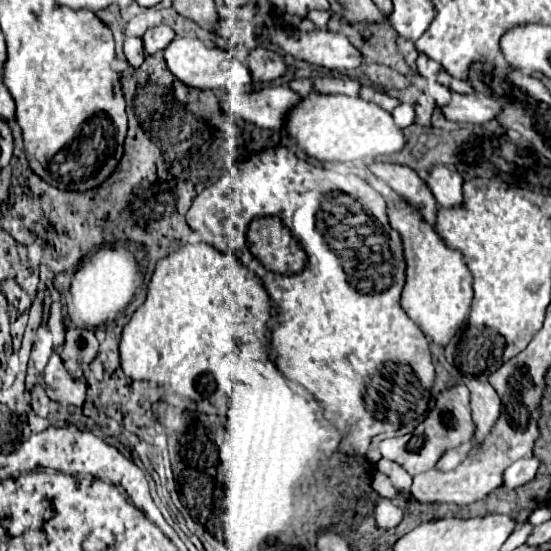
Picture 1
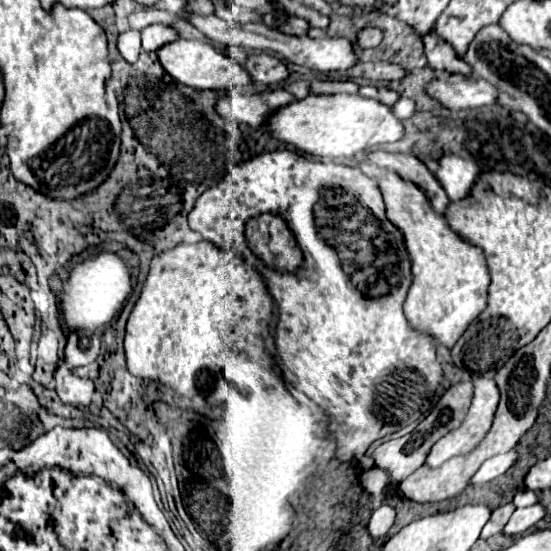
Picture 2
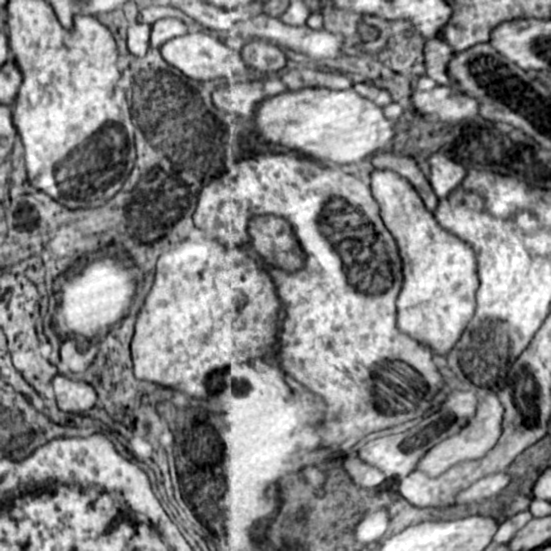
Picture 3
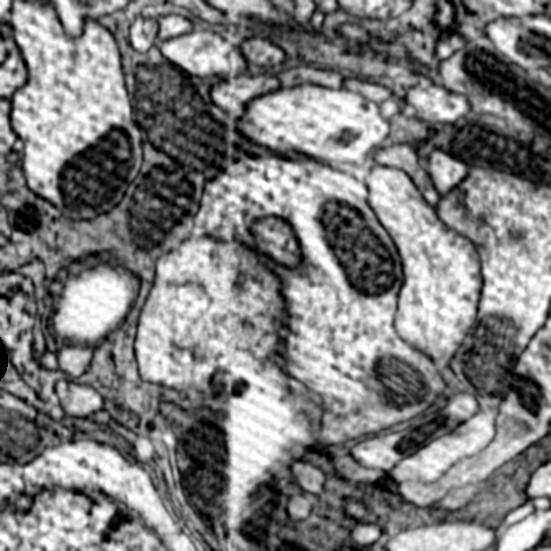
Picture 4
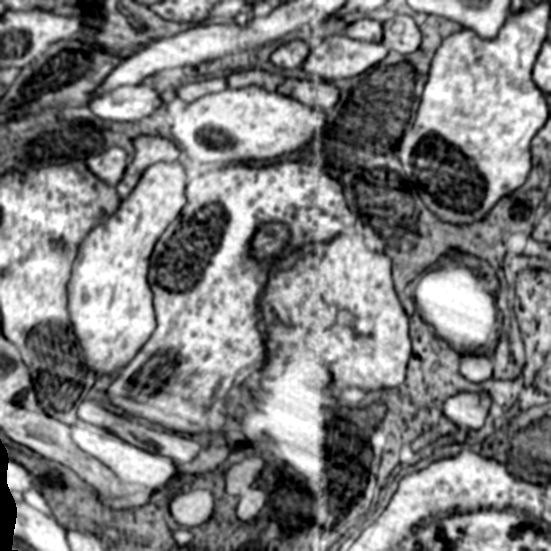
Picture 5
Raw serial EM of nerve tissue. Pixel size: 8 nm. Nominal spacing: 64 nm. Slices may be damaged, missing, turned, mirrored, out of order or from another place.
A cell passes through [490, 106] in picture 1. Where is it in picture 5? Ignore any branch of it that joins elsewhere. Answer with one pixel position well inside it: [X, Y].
[130, 103]

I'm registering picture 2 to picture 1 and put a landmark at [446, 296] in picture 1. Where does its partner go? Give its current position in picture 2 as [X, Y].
[457, 294]

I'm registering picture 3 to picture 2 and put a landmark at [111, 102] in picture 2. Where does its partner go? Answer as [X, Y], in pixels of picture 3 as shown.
[120, 103]

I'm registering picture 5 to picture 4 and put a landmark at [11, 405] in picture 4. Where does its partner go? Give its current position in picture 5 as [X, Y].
[541, 412]

